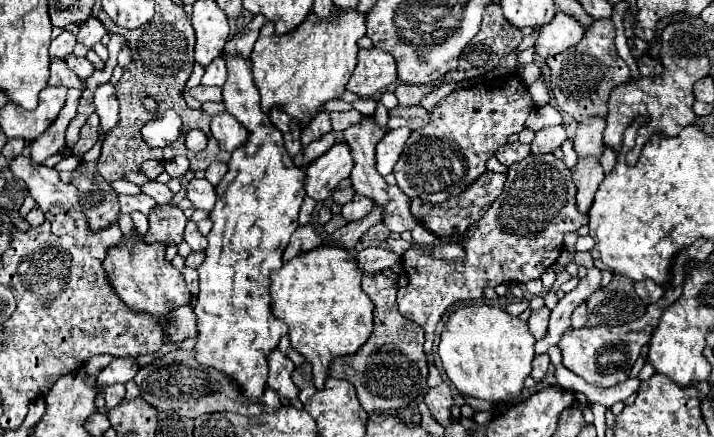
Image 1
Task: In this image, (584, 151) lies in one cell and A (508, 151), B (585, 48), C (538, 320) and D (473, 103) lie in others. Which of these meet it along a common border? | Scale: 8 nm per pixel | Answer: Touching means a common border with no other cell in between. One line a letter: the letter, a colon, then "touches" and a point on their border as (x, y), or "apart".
A: apart
B: touches (591, 116)
C: apart
D: apart

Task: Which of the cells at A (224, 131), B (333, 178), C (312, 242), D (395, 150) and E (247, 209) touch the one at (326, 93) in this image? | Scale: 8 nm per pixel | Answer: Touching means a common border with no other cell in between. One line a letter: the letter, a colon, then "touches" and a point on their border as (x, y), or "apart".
A: apart
B: apart
C: apart
D: apart
E: touches (256, 89)

